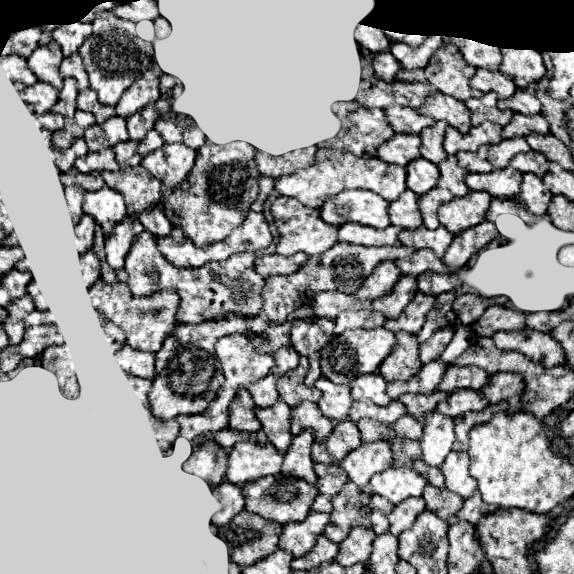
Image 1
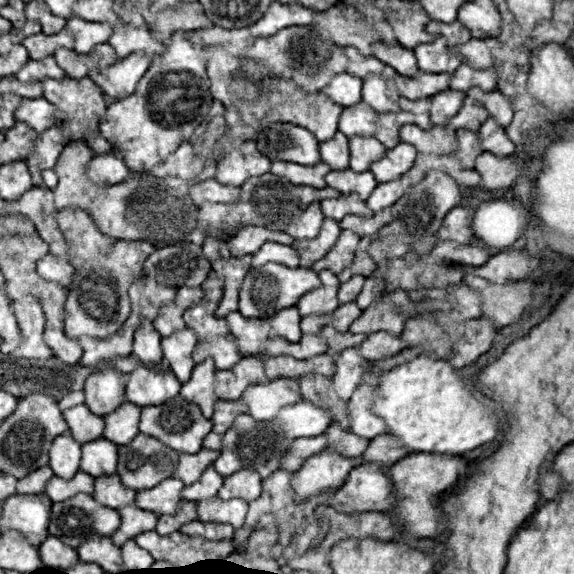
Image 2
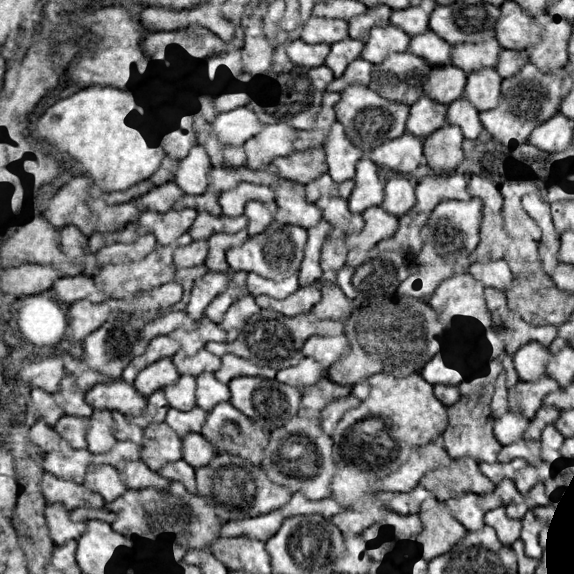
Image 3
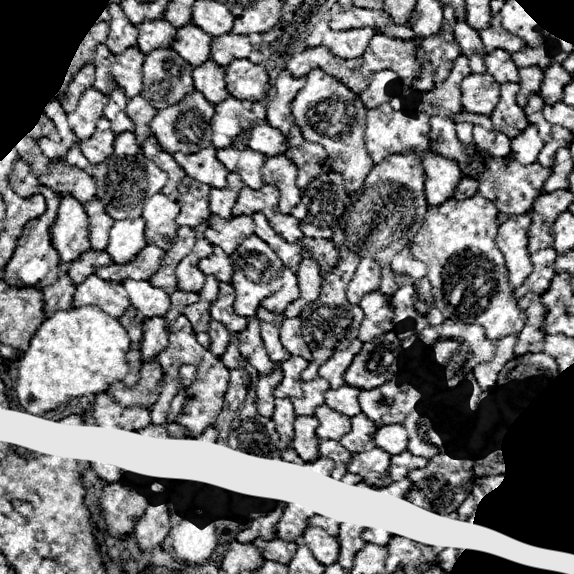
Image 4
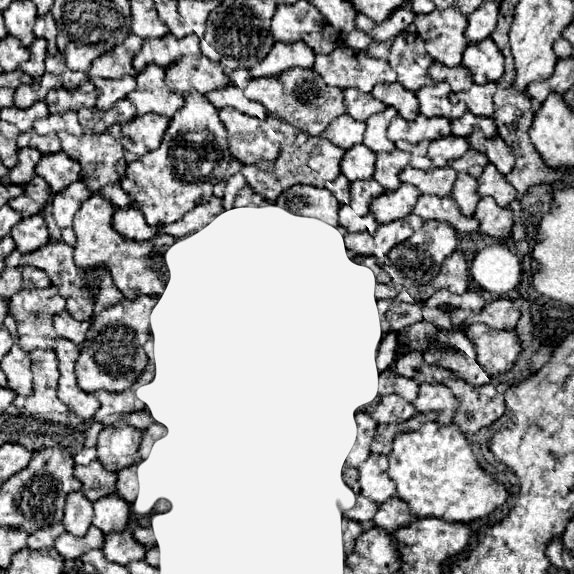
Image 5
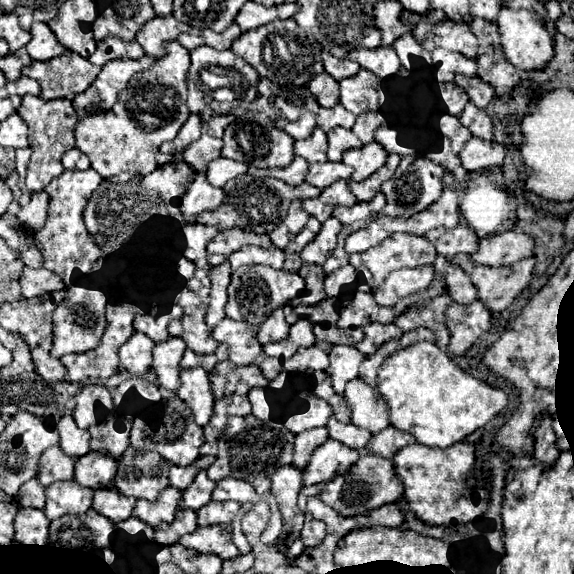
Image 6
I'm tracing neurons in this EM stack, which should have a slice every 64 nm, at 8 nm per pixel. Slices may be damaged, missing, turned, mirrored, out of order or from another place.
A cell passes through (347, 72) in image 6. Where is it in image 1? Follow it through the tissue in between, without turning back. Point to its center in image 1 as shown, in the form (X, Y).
(403, 120)

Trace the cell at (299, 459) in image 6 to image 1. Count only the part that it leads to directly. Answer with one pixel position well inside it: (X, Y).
(403, 518)

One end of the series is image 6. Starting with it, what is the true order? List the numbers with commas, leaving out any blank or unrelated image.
6, 3, 4, 2, 5, 1

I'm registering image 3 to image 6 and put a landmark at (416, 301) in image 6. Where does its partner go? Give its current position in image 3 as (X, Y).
(115, 233)

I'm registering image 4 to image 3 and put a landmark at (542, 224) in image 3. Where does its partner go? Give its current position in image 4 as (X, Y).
(362, 20)

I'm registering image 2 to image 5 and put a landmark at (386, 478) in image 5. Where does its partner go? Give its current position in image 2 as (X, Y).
(373, 415)

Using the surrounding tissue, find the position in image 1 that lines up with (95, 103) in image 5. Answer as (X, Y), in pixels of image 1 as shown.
(129, 137)

